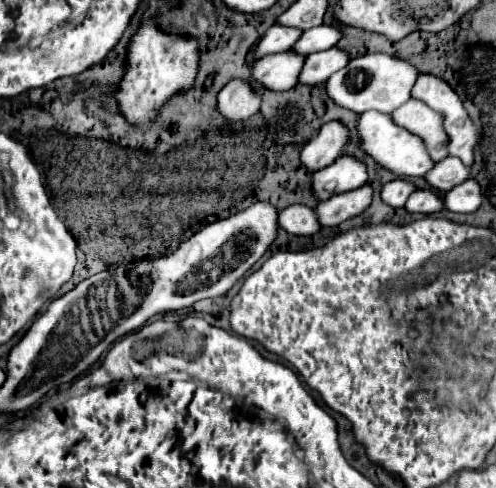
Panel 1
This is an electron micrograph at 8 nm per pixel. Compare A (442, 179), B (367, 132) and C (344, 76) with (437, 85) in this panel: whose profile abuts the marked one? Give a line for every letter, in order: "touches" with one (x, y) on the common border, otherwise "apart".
A: touches (460, 160)
B: apart
C: touches (414, 85)

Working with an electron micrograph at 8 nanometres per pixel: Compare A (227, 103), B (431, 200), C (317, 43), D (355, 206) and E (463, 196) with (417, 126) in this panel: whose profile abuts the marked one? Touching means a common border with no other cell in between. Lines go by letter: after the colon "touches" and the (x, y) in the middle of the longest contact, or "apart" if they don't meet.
A: apart
B: apart
C: apart
D: apart
E: apart

